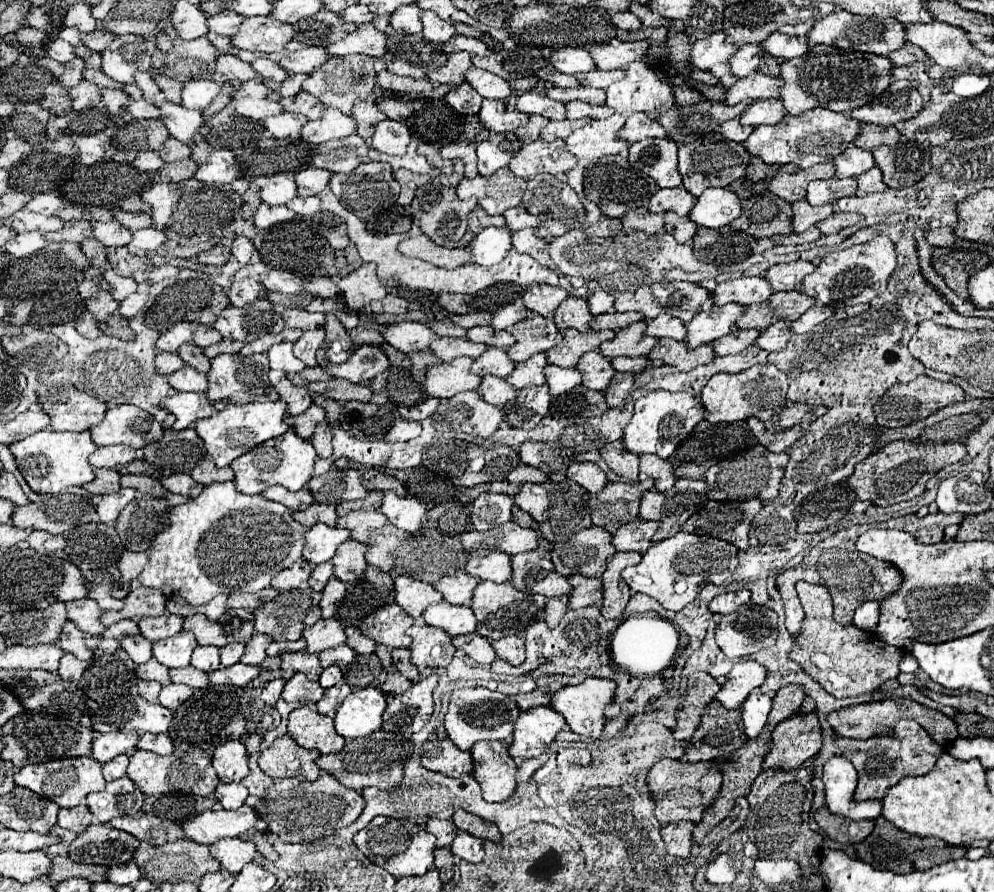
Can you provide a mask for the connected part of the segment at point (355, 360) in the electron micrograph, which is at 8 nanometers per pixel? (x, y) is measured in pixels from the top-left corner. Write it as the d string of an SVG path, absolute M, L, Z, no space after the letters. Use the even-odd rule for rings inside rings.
M361 345L357 347L343 365L331 365L325 359L325 349L317 351L319 365L333 377L341 377L353 383L367 383L377 373L383 373L389 367L389 357L377 345Z

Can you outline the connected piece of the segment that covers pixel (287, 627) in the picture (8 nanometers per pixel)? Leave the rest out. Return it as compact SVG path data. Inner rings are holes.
M309 585L281 591L273 601L255 609L255 631L271 635L273 641L297 641L307 627L313 627L317 619L321 619L321 593L313 591Z

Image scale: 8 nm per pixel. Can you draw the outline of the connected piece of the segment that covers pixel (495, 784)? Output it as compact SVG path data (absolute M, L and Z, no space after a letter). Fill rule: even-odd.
M479 741L471 749L475 771L473 777L481 783L485 801L503 803L517 789L517 765L509 755L507 741Z

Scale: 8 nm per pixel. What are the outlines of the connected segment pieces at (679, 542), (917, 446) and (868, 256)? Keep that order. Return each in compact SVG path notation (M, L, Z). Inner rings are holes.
M679 531L675 537L651 545L639 565L623 571L623 579L635 593L645 593L657 599L665 609L681 611L685 605L695 601L707 583L723 585L733 575L739 565L737 553L739 549L733 543Z
M893 441L857 465L855 473L849 477L849 485L855 491L857 499L871 501L875 505L885 507L885 505L909 501L925 491L927 481L939 469L951 463L959 463L965 455L967 455L967 445L959 441L949 441L949 443Z
M877 235L869 243L827 253L823 261L817 265L817 269L809 277L805 277L803 293L815 297L825 305L833 305L837 309L845 305L867 303L869 299L885 291L887 281L895 271L895 267L897 267L895 243L885 235Z

